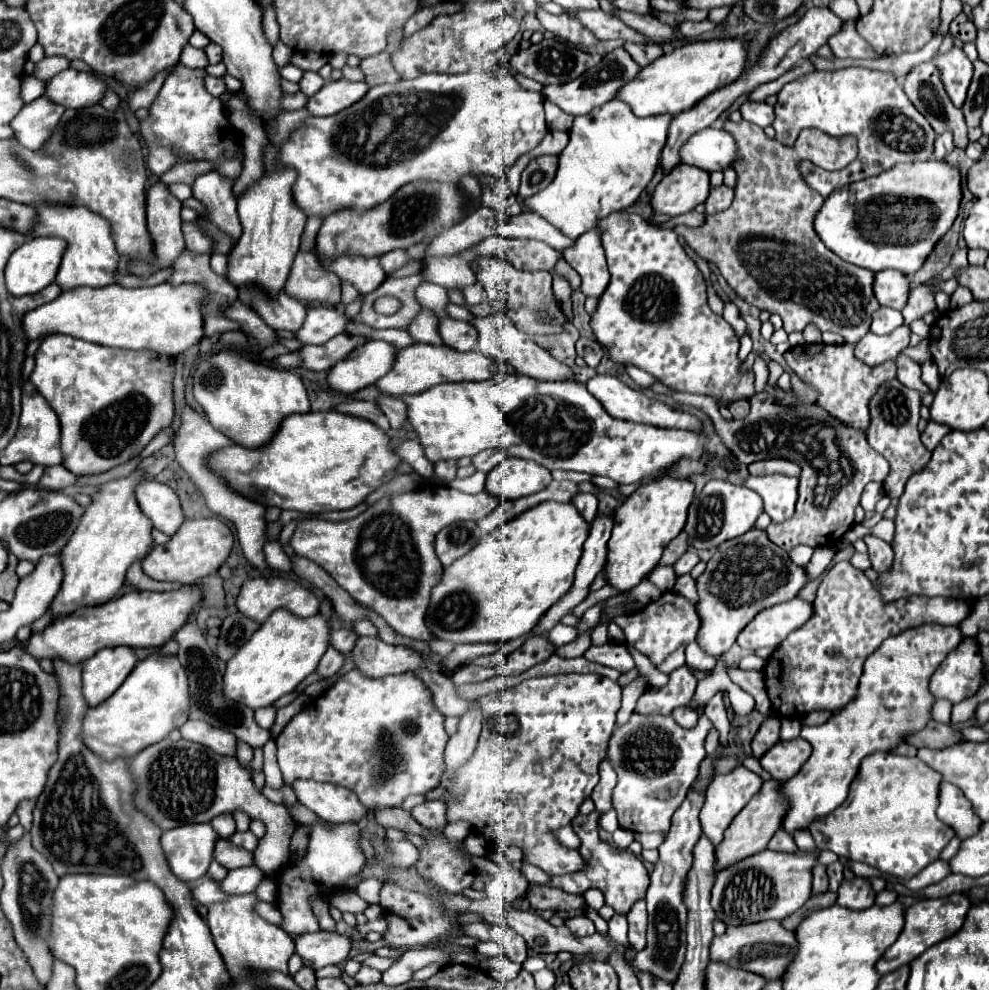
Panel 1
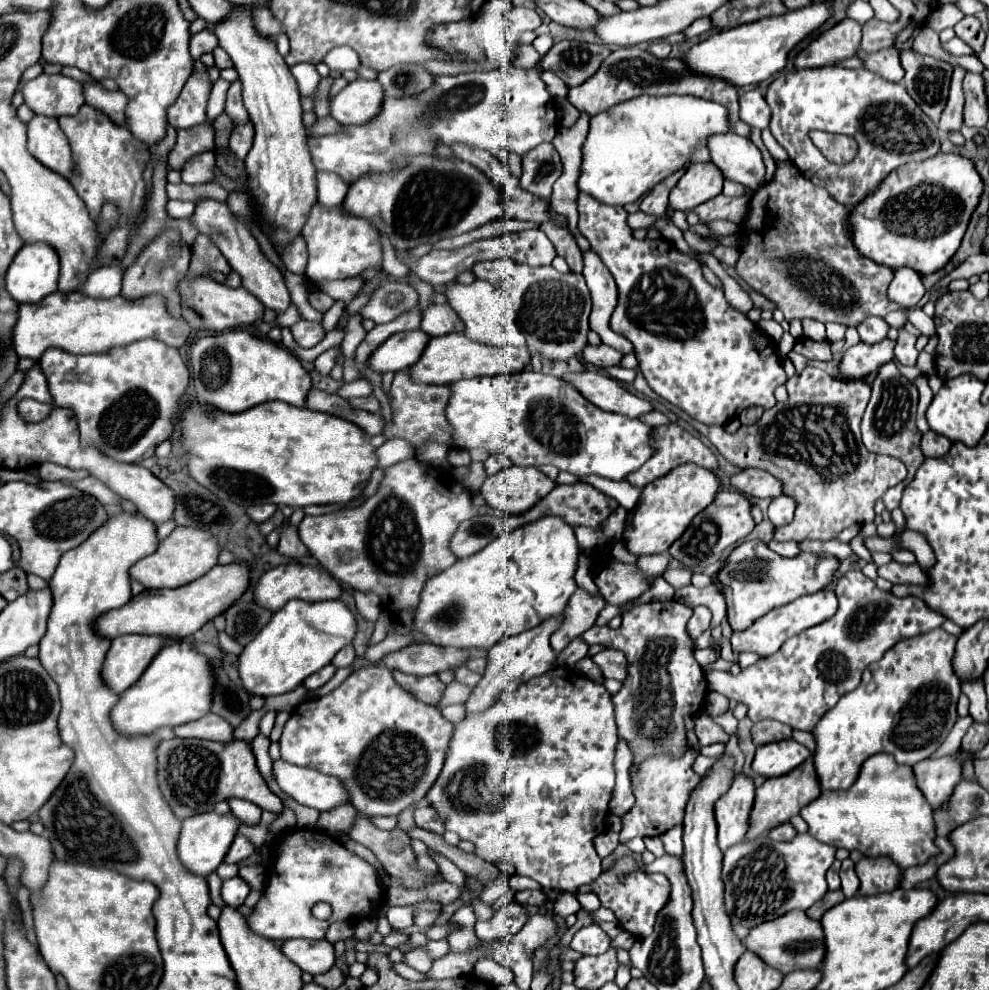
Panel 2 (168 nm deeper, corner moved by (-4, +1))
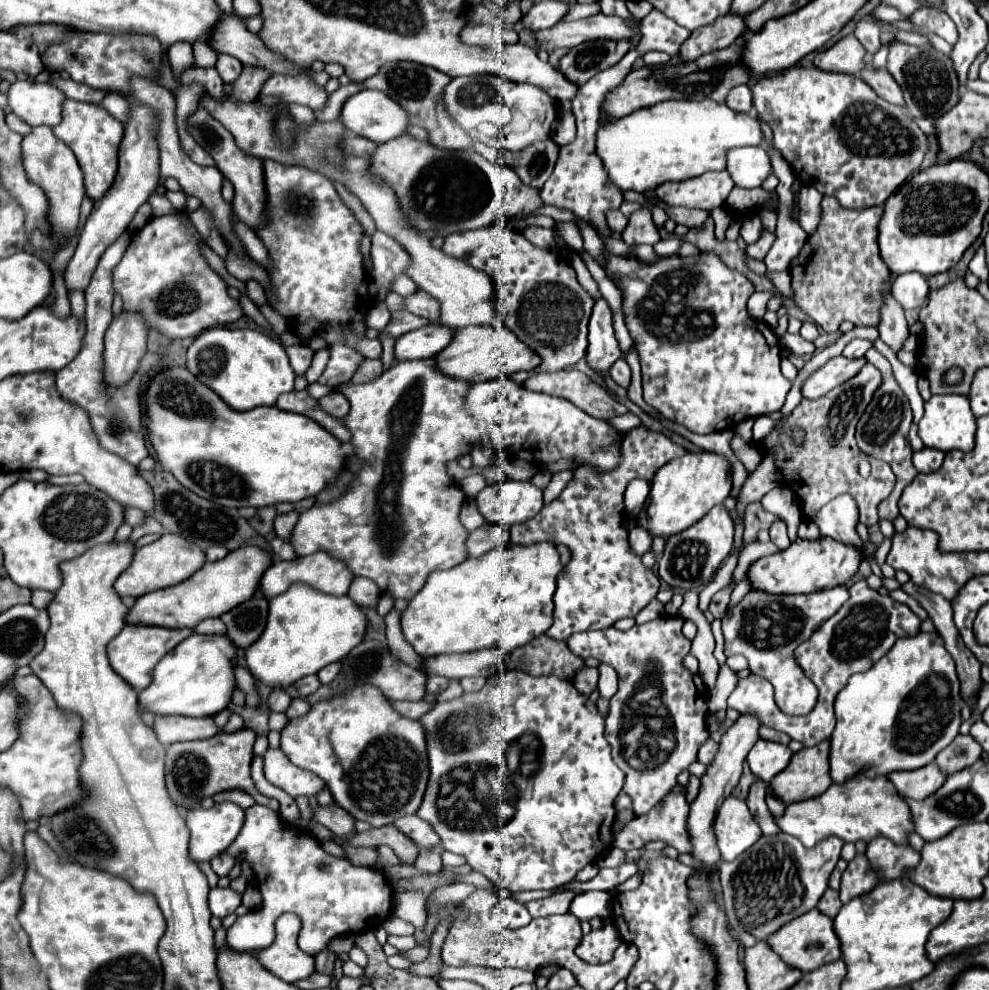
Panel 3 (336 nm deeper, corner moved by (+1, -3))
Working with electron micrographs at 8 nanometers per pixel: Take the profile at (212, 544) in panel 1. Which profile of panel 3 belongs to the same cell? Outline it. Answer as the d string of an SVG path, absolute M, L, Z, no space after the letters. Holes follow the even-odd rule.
M163 534L153 544L137 548L137 552L133 556L133 564L117 578L115 590L121 596L135 596L135 598L139 598L139 596L147 594L147 592L181 584L183 580L191 578L197 570L201 570L205 560L207 560L205 552L199 546L195 546L193 542L181 538L179 534Z

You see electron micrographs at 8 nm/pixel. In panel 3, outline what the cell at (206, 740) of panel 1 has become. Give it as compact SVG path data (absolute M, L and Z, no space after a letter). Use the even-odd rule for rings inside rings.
M167 716L155 718L155 734L161 744L169 746L183 740L207 740L219 734L213 718L187 718L187 716Z

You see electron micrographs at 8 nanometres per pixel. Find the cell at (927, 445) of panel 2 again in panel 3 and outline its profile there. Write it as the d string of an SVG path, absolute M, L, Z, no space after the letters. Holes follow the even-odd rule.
M927 446L913 452L913 464L915 464L917 472L939 470L943 464L943 458L945 458L945 452L935 450L935 448L927 448Z

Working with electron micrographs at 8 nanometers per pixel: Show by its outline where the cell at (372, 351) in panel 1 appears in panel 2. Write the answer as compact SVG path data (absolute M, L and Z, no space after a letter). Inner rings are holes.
M410 330L410 332L398 332L390 336L374 354L368 364L376 372L398 372L404 368L410 368L418 362L422 356L430 336L422 330Z

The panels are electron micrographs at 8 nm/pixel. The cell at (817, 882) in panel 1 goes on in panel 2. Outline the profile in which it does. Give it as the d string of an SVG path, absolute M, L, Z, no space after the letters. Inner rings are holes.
M836 860L836 862L830 866L828 874L826 874L826 880L828 880L830 890L838 890L838 888L840 888L840 876L838 876L838 870L840 870L840 860Z

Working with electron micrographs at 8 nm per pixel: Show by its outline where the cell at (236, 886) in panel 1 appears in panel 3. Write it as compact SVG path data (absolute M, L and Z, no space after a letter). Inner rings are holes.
M231 886L227 888L211 888L209 892L209 908L211 914L217 918L225 918L227 914L235 912L235 908L241 904L241 894L235 892Z

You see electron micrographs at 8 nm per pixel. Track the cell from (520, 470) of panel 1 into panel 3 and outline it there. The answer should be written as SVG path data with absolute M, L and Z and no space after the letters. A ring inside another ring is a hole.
M505 480L495 486L485 486L477 494L477 506L479 512L487 522L501 524L501 526L513 526L519 522L525 522L527 518L533 518L543 508L543 490L537 488L531 482L519 482L519 480Z

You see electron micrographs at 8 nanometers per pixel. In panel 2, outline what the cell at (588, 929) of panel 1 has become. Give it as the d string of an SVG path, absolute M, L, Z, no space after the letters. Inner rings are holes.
M586 926L572 938L572 950L578 954L604 954L608 946L610 938L600 926Z

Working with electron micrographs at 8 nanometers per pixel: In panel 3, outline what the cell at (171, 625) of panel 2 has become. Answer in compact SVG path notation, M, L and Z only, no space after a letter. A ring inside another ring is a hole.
M245 546L245 548L233 550L227 554L227 558L223 558L219 562L205 562L205 566L201 570L197 570L193 574L193 578L189 578L181 584L163 588L159 592L149 592L149 594L137 598L133 608L127 612L125 622L141 624L141 626L195 630L201 620L217 618L217 616L225 614L227 610L239 606L247 598L251 598L259 586L263 572L269 566L271 566L271 556L257 546Z

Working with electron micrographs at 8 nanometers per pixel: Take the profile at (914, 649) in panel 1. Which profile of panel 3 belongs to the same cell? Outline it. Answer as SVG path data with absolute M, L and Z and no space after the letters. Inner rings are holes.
M919 632L915 638L901 638L893 650L887 652L887 656L883 656L871 670L867 672L861 672L861 674L853 674L847 682L847 686L837 694L835 698L835 718L837 718L837 724L835 724L835 730L831 734L831 750L829 750L829 776L835 784L843 784L847 778L851 778L853 774L857 774L857 770L861 770L865 764L873 764L873 776L889 776L891 772L901 772L901 770L917 770L929 762L935 760L937 752L943 750L957 734L959 734L959 724L961 724L961 706L963 706L963 700L959 696L959 680L957 680L957 674L955 674L955 662L951 658L951 654L945 650L945 642L943 638L937 634L937 632L931 632L931 634L925 634L925 632Z

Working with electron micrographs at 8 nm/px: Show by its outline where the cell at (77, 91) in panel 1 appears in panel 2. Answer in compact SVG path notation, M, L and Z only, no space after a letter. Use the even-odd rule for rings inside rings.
M40 74L22 86L24 102L34 114L66 116L76 114L84 104L80 82L62 74Z

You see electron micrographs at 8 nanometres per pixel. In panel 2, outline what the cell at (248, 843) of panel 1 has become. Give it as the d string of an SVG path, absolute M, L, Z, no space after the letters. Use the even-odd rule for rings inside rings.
M236 834L236 838L234 838L234 842L232 842L232 846L230 846L224 862L226 864L238 864L238 862L246 860L252 852L254 852L254 846L242 834Z

